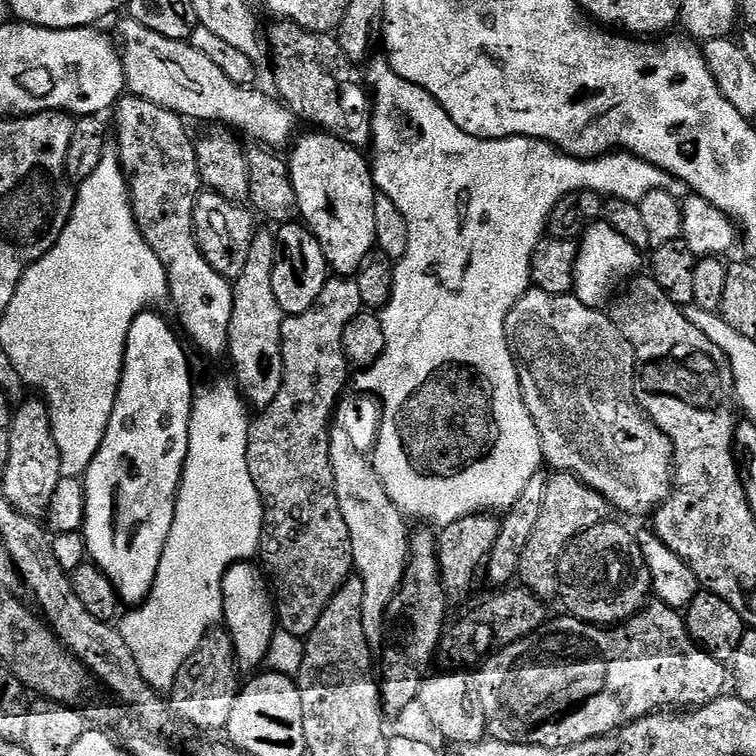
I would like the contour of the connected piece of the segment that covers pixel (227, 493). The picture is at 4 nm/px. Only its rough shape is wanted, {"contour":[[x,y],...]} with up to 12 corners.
{"contour":[[237,385],[193,399],[156,581],[118,624],[157,693],[266,536]]}

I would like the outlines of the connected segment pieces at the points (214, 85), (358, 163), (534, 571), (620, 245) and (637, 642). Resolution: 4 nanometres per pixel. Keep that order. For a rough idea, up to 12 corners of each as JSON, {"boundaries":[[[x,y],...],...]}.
{"boundaries":[[[121,22],[131,95],[272,150],[298,125],[191,43]],[[304,136],[288,160],[298,212],[329,269],[377,247],[365,153]],[[569,472],[548,476],[519,583],[551,601],[566,546],[605,523],[608,499]],[[607,222],[580,237],[574,294],[607,309],[641,249]],[[659,602],[483,661],[491,739],[565,748],[725,695]]]}

